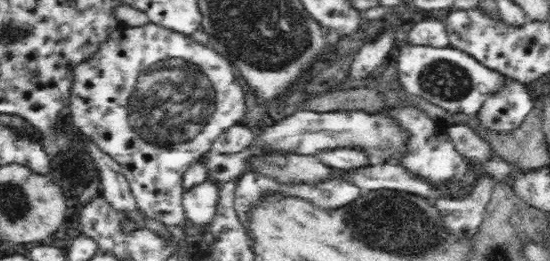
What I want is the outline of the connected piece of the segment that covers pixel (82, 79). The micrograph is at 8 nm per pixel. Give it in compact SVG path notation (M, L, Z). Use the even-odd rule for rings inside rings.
M152 21L137 27L121 25L120 28L113 31L109 39L101 46L96 57L92 58L90 62L82 64L76 70L76 80L74 80L72 100L70 100L76 132L86 137L98 150L108 154L116 162L122 171L122 175L124 175L124 179L128 182L128 186L130 186L136 206L140 207L146 213L146 216L155 218L164 226L170 226L170 228L174 226L174 228L182 228L182 230L188 226L188 219L185 217L181 203L181 197L184 192L182 191L182 174L186 172L185 170L189 166L196 164L204 152L211 150L211 145L220 136L220 133L224 132L224 128L234 126L234 124L240 122L247 107L247 98L244 97L243 90L238 81L235 81L228 61L222 58L222 55L217 50L196 42L191 36L184 36Z

